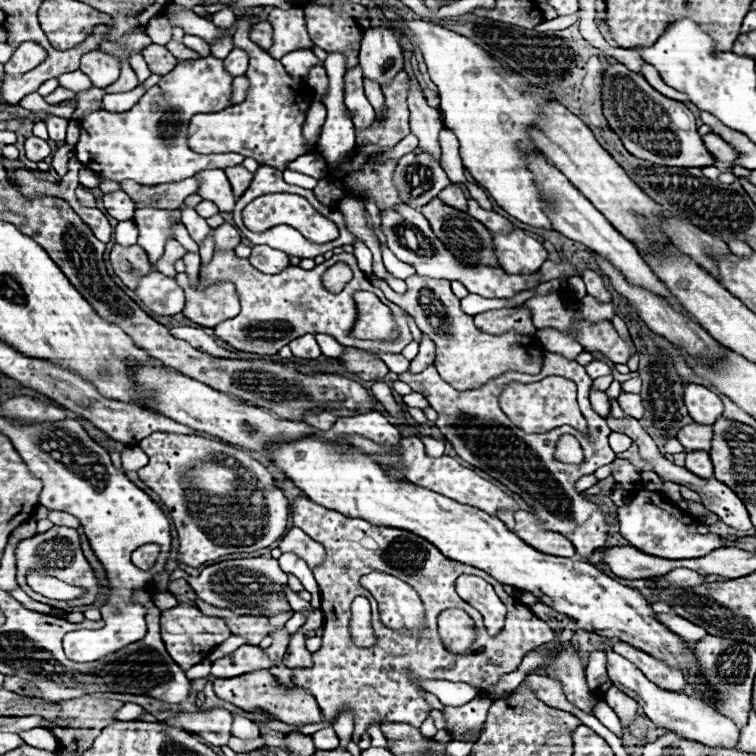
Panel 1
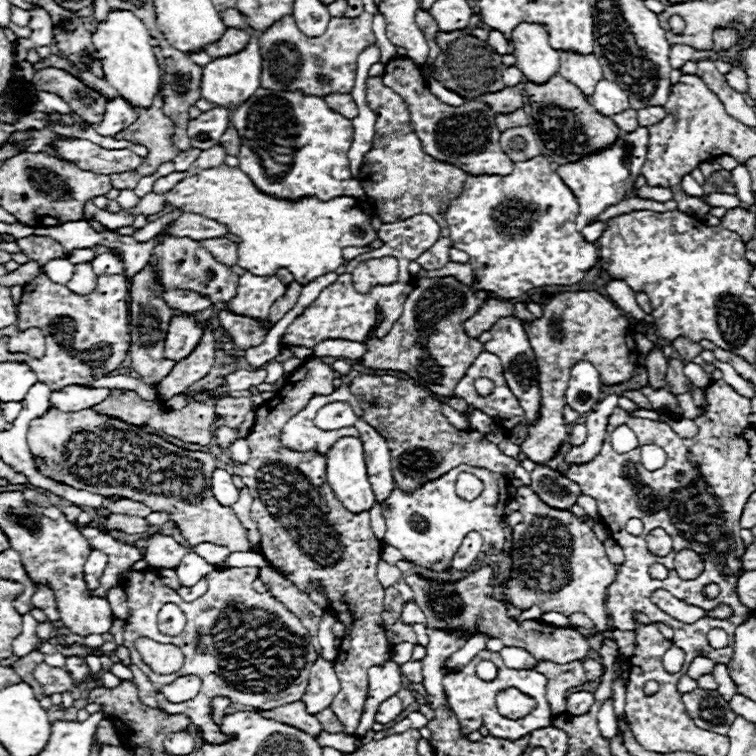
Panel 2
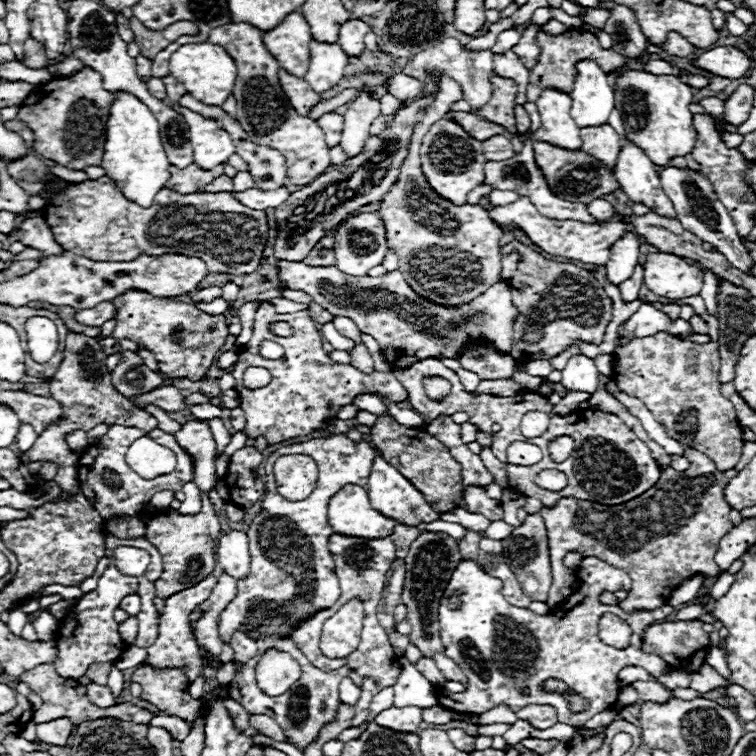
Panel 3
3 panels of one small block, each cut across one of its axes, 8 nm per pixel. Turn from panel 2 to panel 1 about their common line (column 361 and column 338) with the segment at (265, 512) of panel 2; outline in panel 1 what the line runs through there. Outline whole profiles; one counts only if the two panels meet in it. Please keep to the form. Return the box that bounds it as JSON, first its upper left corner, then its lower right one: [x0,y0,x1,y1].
[290,496,554,742]

